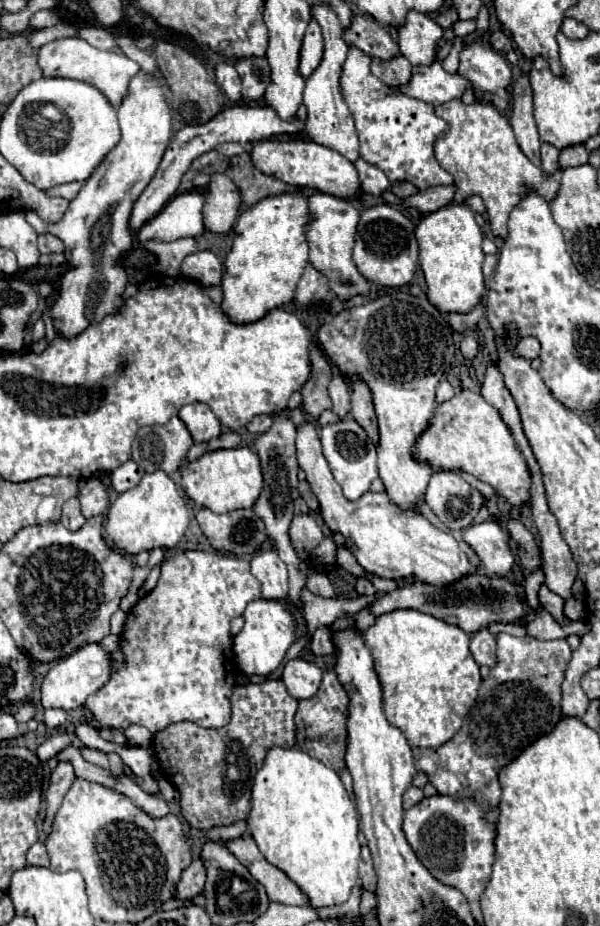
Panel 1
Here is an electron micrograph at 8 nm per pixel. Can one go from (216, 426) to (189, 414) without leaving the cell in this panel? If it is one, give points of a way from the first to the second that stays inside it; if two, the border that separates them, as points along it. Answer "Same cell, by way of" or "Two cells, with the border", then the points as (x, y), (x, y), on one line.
Same cell, by way of (199, 419)

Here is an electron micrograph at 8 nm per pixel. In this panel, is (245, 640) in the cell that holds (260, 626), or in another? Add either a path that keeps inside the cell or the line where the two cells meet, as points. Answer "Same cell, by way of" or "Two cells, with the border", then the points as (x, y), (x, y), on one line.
Same cell, by way of (249, 638)

